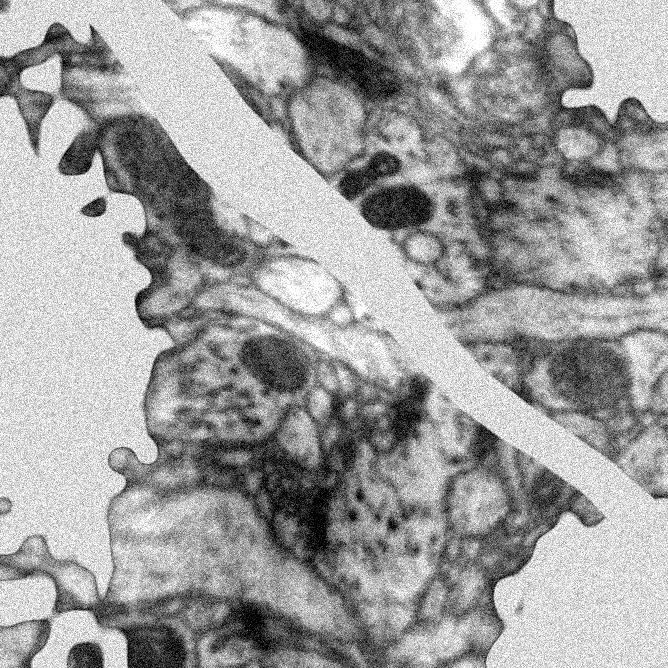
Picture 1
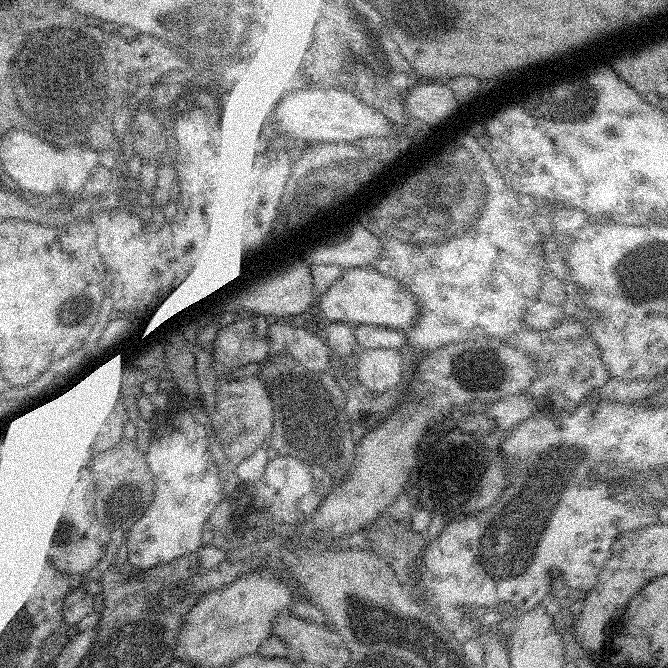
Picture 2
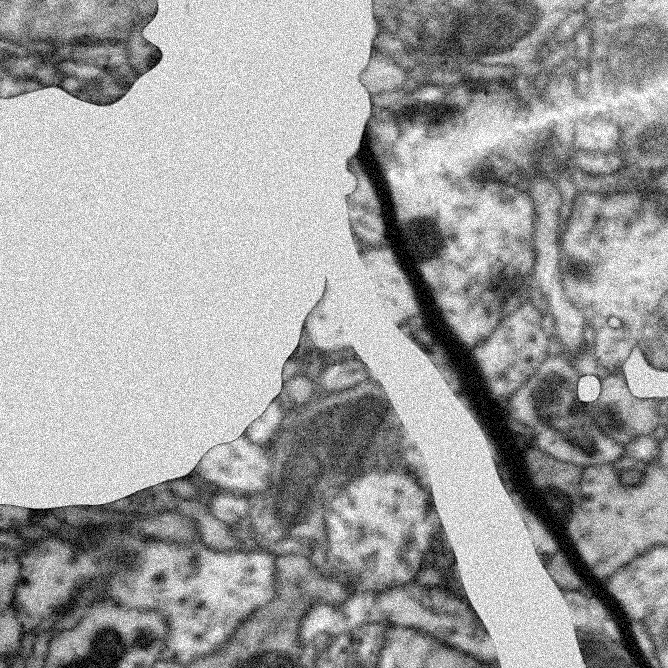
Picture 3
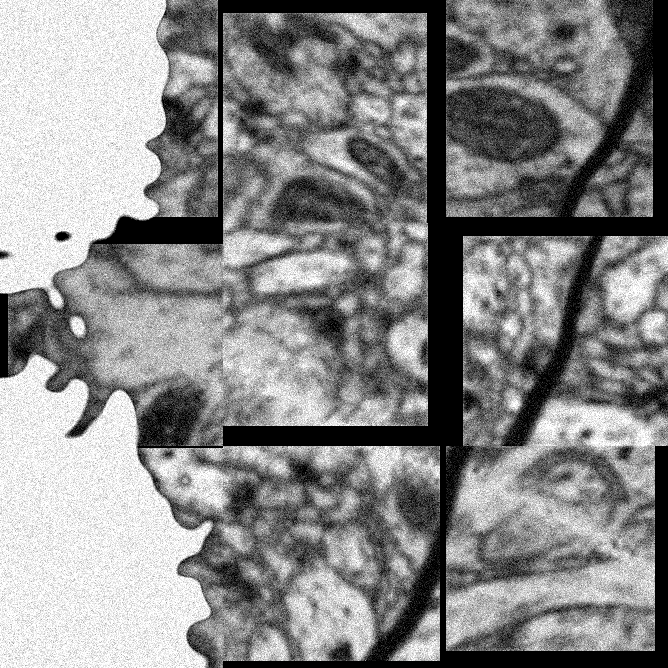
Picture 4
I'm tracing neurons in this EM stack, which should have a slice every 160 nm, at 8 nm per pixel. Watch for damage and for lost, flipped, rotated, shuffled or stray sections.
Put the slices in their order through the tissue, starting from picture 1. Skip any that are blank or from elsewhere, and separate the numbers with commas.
1, 3, 2, 4

